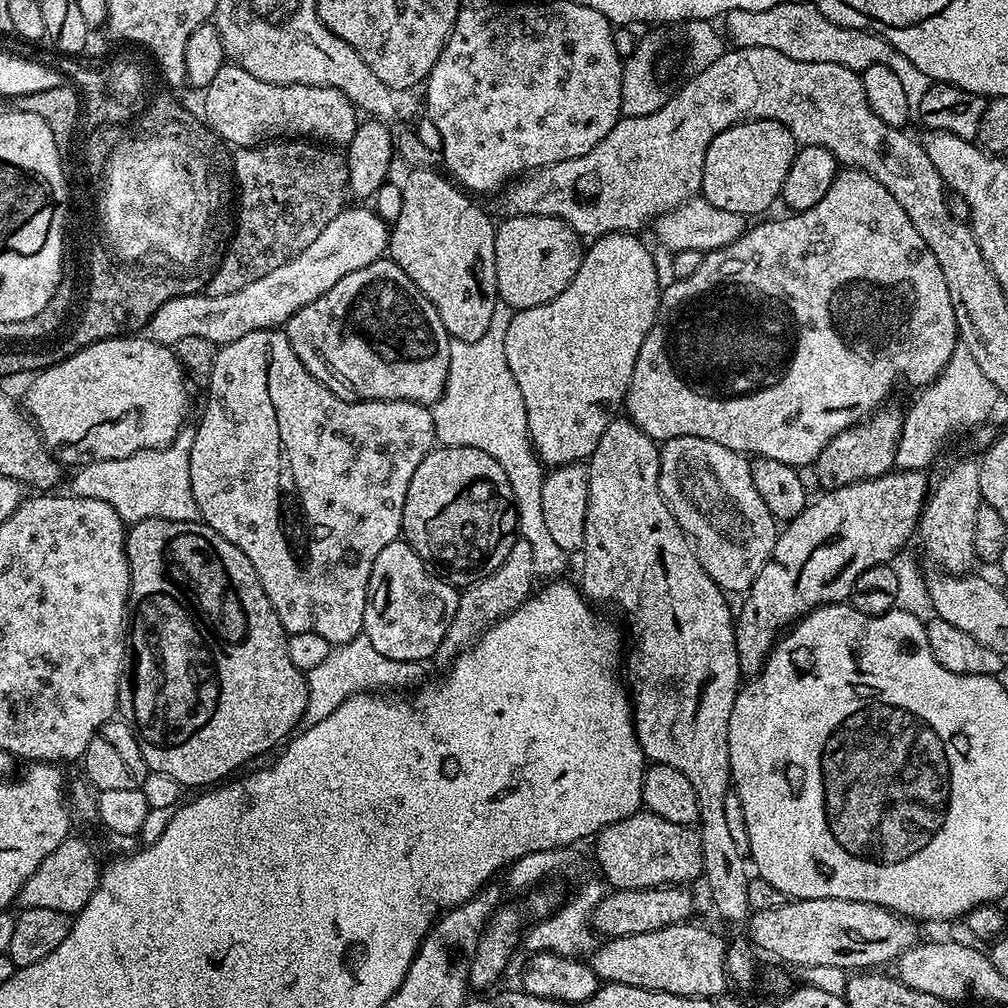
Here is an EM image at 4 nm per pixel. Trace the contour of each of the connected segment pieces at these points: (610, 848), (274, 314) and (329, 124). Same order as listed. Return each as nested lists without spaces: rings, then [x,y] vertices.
[[[647,810],[633,812],[626,818],[606,826],[595,837],[594,843],[596,843],[596,864],[600,867],[601,874],[612,883],[613,889],[638,890],[639,888],[688,886],[691,885],[691,880],[699,881],[704,870],[699,835],[687,824],[666,822],[666,818],[658,818],[658,814]]]
[[[345,207],[329,222],[326,230],[306,246],[306,250],[278,266],[278,270],[270,270],[270,274],[262,274],[262,278],[230,294],[170,298],[153,313],[146,325],[147,331],[159,344],[176,346],[181,340],[195,336],[198,340],[207,340],[209,345],[219,346],[234,342],[256,328],[279,329],[287,325],[288,319],[302,306],[324,296],[334,282],[381,259],[388,251],[389,235],[389,225],[371,207]]]
[[[232,62],[225,63],[218,74],[214,74],[202,96],[203,119],[221,140],[232,146],[252,146],[269,138],[284,137],[313,138],[332,146],[346,146],[356,133],[357,109],[338,89],[319,88],[313,84],[262,82]]]

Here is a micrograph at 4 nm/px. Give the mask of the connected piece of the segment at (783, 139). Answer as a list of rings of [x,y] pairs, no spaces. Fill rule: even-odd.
[[[748,120],[722,130],[722,134],[718,134],[706,150],[706,166],[702,170],[700,187],[703,199],[708,200],[710,206],[718,206],[718,210],[730,210],[745,218],[759,217],[764,214],[759,212],[766,211],[772,203],[780,200],[782,182],[786,182],[786,174],[790,174],[797,147],[790,130],[773,120]]]

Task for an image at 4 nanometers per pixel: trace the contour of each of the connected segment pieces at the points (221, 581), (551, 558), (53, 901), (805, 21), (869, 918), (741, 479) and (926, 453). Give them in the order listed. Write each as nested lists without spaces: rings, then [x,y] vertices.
[[[140,520],[127,529],[124,549],[128,555],[130,586],[124,665],[120,671],[118,690],[119,715],[125,724],[131,726],[134,738],[142,750],[142,758],[151,771],[170,774],[170,778],[177,780],[185,789],[200,790],[205,786],[219,785],[236,774],[231,772],[238,771],[243,764],[250,763],[255,756],[270,751],[272,747],[275,749],[283,745],[297,731],[296,723],[303,721],[307,706],[308,677],[298,670],[298,666],[294,666],[294,662],[290,662],[289,633],[284,631],[270,598],[266,598],[266,590],[262,590],[258,574],[254,574],[254,566],[250,566],[250,558],[246,558],[238,546],[226,542],[226,538],[222,538],[222,534],[215,532],[208,524],[200,520]]]
[[[497,302],[494,306],[494,318],[490,318],[490,330],[486,330],[486,334],[482,334],[482,338],[478,338],[478,342],[466,342],[465,340],[449,339],[450,346],[450,366],[446,374],[446,386],[442,390],[442,394],[436,399],[435,404],[431,405],[432,417],[434,418],[434,430],[436,431],[436,440],[446,448],[473,448],[474,450],[482,450],[482,454],[490,454],[490,458],[494,458],[494,462],[498,462],[498,466],[502,466],[502,470],[506,470],[506,478],[510,478],[510,490],[512,491],[512,499],[516,505],[516,522],[518,525],[519,535],[526,541],[530,542],[530,551],[534,557],[534,570],[537,577],[543,578],[560,578],[564,571],[568,568],[569,553],[562,550],[562,546],[554,543],[554,537],[548,533],[546,521],[542,515],[542,482],[546,475],[545,465],[541,464],[539,456],[536,454],[535,448],[532,447],[532,436],[528,432],[528,419],[526,418],[526,402],[522,402],[522,390],[518,390],[518,382],[514,382],[514,374],[510,374],[510,366],[506,362],[506,326],[510,326],[512,321],[513,309],[509,308],[503,302]]]
[[[76,834],[69,835],[62,846],[58,846],[54,854],[46,854],[46,858],[42,858],[42,866],[30,874],[18,897],[19,907],[45,908],[69,914],[81,912],[100,884],[101,867],[101,861],[96,861],[95,850],[86,841],[79,840]]]
[[[782,2],[770,10],[758,10],[757,12],[734,10],[727,13],[727,20],[728,32],[732,35],[731,43],[735,47],[753,48],[754,46],[762,46],[763,48],[773,48],[795,60],[801,60],[802,62],[834,62],[838,66],[846,66],[850,70],[861,74],[875,64],[886,66],[888,69],[894,70],[894,75],[901,80],[903,88],[906,89],[906,98],[909,105],[919,106],[924,95],[928,93],[930,87],[928,76],[922,74],[922,70],[918,70],[918,66],[914,66],[914,62],[910,62],[910,58],[906,58],[901,52],[894,50],[894,46],[890,42],[886,42],[883,35],[876,33],[875,36],[875,31],[862,28],[847,28],[842,22],[826,18],[823,11],[815,8],[810,2],[804,2],[804,4]]]
[[[814,898],[813,900],[789,899],[774,910],[758,910],[752,912],[746,921],[747,939],[757,949],[769,952],[773,961],[781,965],[796,964],[797,969],[813,968],[814,966],[834,966],[845,970],[872,970],[895,961],[913,944],[917,943],[917,925],[913,921],[899,916],[889,908],[879,908],[877,904],[854,902],[842,898]]]
[[[693,436],[670,438],[659,449],[660,493],[692,541],[702,570],[725,594],[747,592],[758,578],[758,570],[766,566],[778,535],[778,521],[766,510],[762,494],[754,486],[749,457]]]
[[[957,350],[952,353],[950,360],[929,384],[923,387],[924,392],[905,411],[902,434],[899,436],[898,450],[895,451],[896,468],[901,471],[923,471],[931,462],[940,444],[956,429],[962,426],[974,428],[983,425],[985,420],[994,410],[997,402],[1000,402],[1000,395],[994,382],[979,369],[978,362],[970,358],[968,353]]]

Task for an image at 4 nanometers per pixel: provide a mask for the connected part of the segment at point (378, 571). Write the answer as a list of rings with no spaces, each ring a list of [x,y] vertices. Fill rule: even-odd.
[[[401,538],[390,542],[390,546],[385,546],[382,554],[374,558],[374,570],[370,570],[368,583],[363,633],[370,638],[371,645],[388,659],[428,662],[435,657],[442,638],[446,638],[446,630],[454,618],[454,610],[458,610],[459,601],[457,585],[449,584],[443,576],[433,571],[408,541]]]

